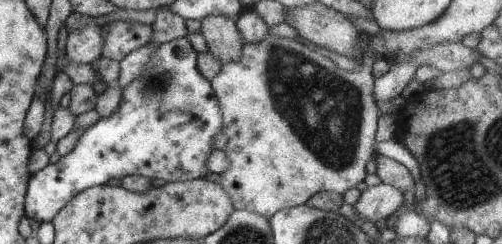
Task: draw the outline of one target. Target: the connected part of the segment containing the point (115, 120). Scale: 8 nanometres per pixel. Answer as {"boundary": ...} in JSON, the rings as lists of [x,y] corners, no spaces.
{"boundary":[[[188,35],[160,44],[151,53],[139,76],[122,88],[121,102],[114,113],[105,118],[100,117],[95,125],[86,129],[71,153],[31,177],[26,190],[25,215],[40,223],[51,222],[75,195],[92,186],[106,185],[110,179],[123,180],[129,175],[163,179],[165,182],[205,178],[209,173],[206,160],[213,150],[211,141],[222,129],[222,116],[210,81],[198,71],[197,55],[196,49],[190,45]]]}

